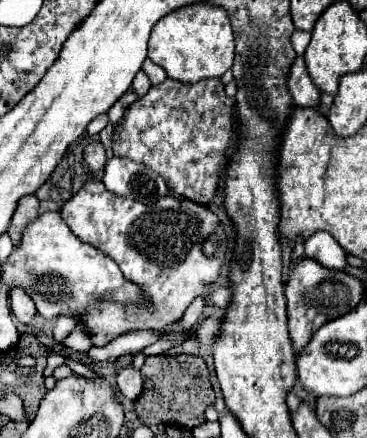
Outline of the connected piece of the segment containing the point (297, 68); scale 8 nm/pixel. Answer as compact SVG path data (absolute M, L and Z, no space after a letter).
M296 57L296 61L292 63L286 87L288 87L288 93L292 95L296 105L320 109L320 93L316 91L316 87L312 87L312 81L308 79L302 57Z

